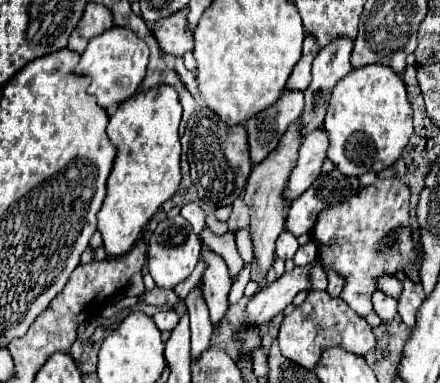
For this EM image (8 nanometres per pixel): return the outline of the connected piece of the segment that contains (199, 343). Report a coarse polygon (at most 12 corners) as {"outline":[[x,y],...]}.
{"outline":[[195,287],[185,299],[191,317],[191,359],[213,337],[209,311]]}

